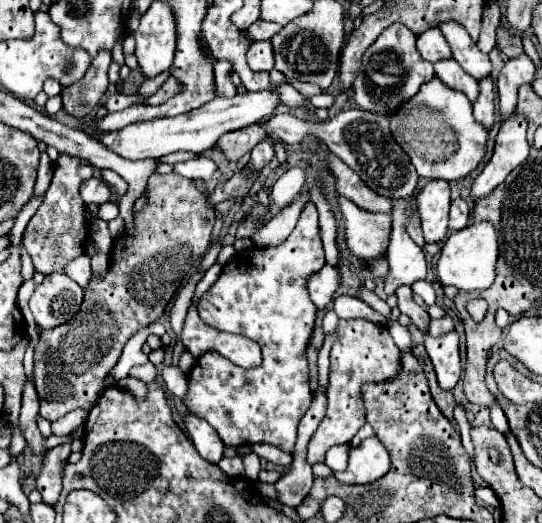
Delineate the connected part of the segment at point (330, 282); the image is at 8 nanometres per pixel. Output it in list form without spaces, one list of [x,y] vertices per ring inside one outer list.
[[[326,264],[318,274],[314,274],[314,276],[310,278],[308,290],[310,290],[312,302],[314,302],[320,310],[326,310],[326,308],[332,304],[334,294],[336,294],[336,290],[338,290],[338,270]]]

